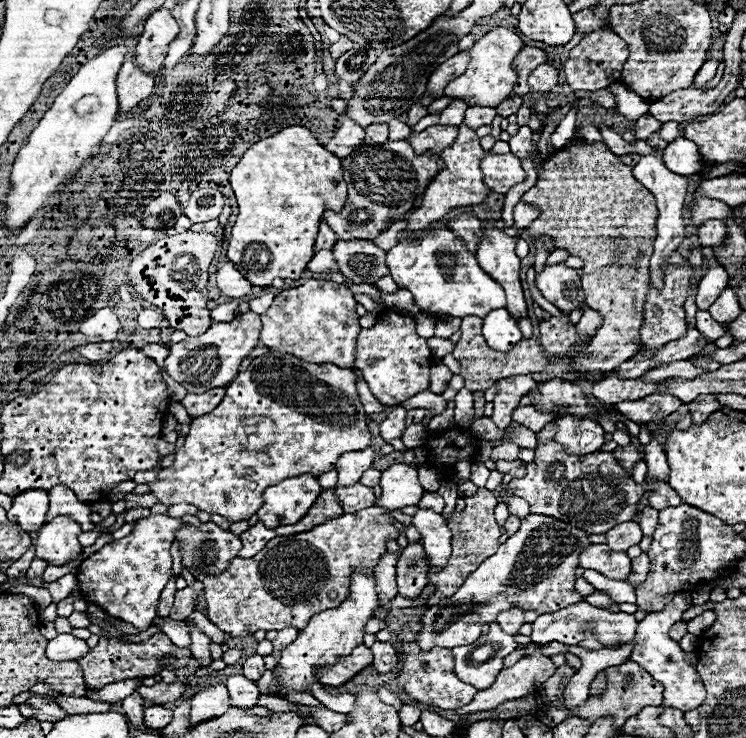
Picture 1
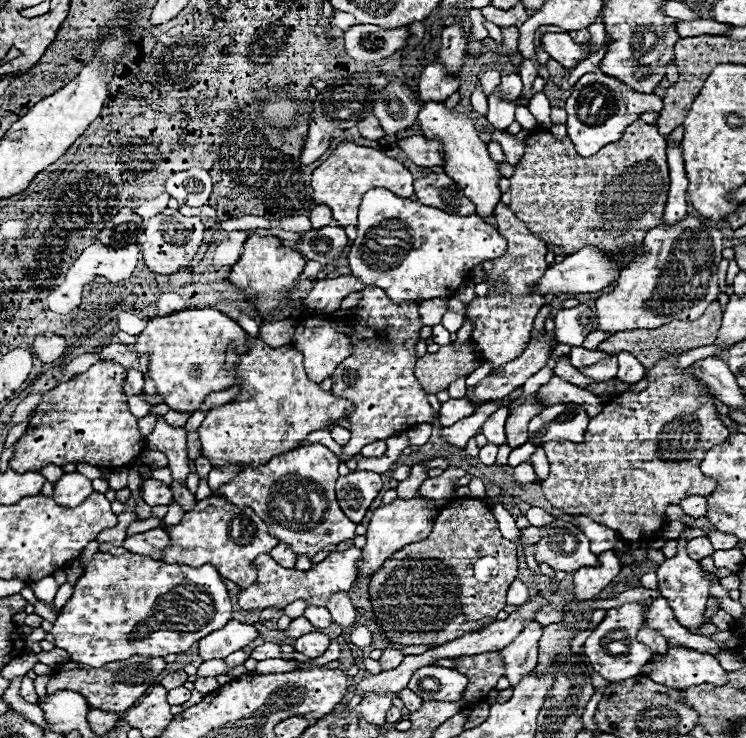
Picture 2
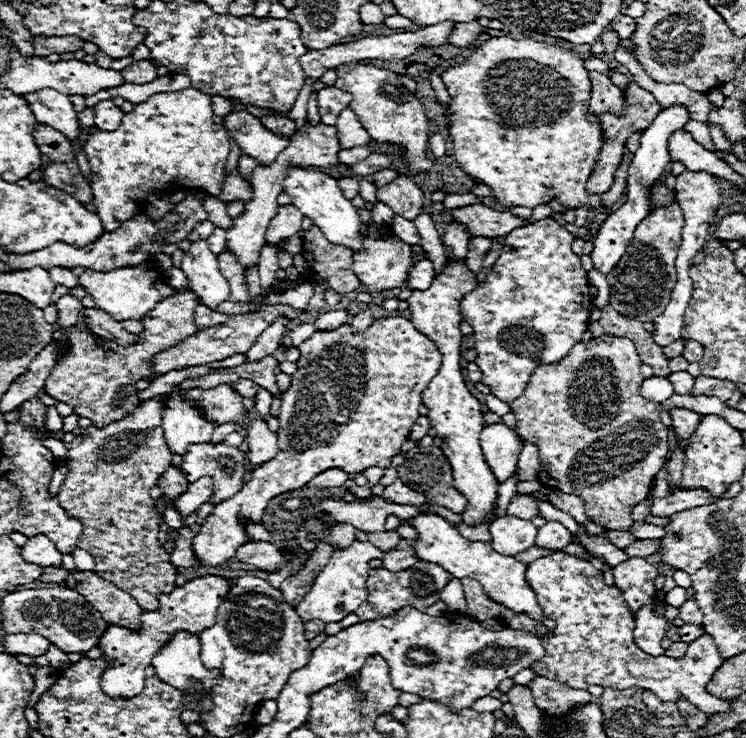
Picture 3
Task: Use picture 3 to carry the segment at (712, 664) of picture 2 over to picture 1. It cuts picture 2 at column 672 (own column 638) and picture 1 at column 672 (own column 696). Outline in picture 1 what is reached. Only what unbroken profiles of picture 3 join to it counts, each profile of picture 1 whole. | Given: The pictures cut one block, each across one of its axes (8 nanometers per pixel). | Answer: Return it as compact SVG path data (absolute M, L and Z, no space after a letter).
M676 596L674 606L664 608L658 614L648 614L636 628L634 646L632 646L632 654L630 654L632 662L638 662L646 672L650 672L654 676L654 680L664 684L664 702L662 702L662 706L678 708L682 712L698 708L706 698L706 688L702 686L698 670L692 664L686 662L680 644L668 636L672 624L682 620L684 610L688 610L690 606L692 606L692 596Z

